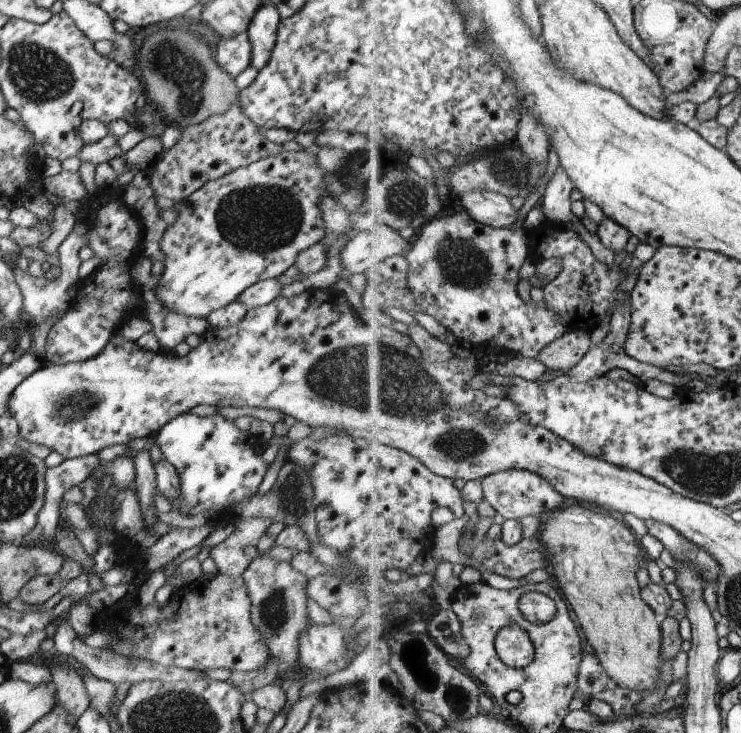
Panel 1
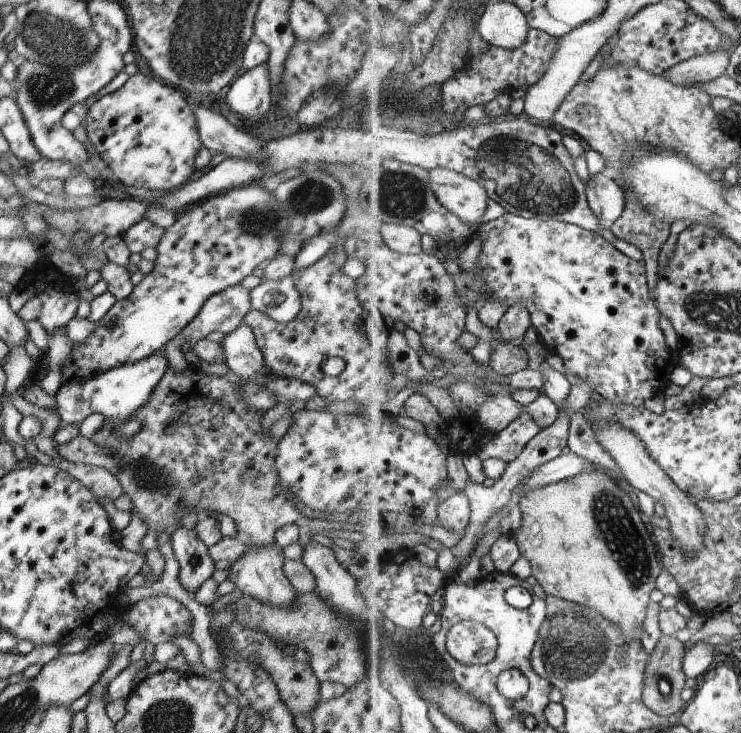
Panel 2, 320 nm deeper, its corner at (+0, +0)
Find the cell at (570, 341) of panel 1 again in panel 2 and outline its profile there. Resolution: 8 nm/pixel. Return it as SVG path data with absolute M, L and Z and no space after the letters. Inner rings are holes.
M501 341L491 350L489 366L499 375L507 376L527 369L527 352L514 341Z

